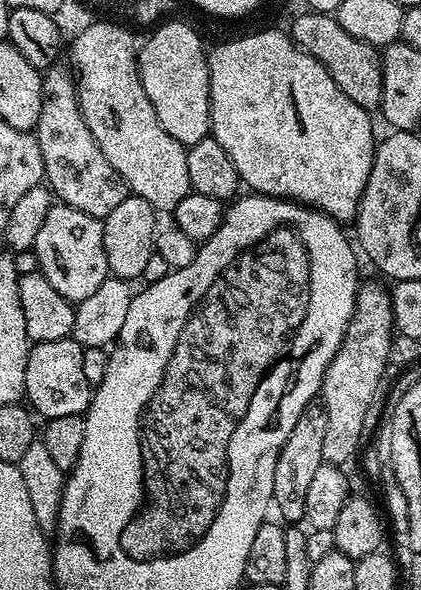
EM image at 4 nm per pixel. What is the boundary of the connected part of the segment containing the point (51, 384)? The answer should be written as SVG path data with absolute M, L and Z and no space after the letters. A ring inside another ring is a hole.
M72 337L30 347L25 371L25 396L33 404L32 409L45 416L44 419L71 417L88 411L93 390L83 373L83 352L84 348Z

